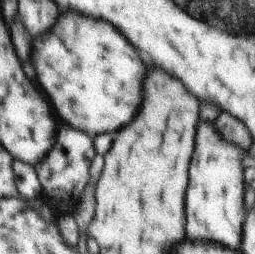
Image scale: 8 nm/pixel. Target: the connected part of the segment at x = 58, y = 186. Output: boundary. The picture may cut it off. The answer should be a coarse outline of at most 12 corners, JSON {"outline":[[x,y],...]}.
{"outline":[[62,125],[33,169],[43,198],[69,203],[88,185],[92,139]]}

